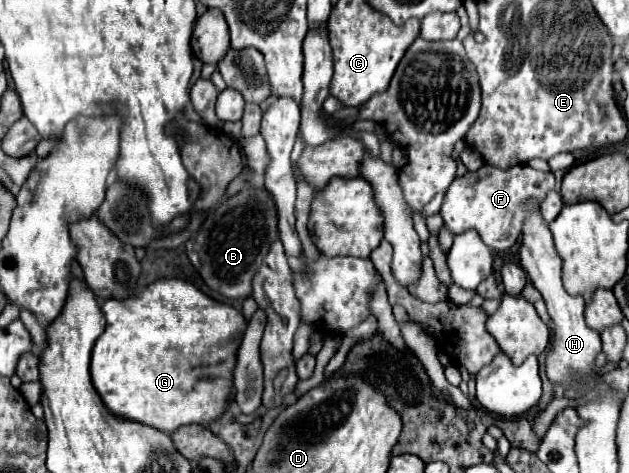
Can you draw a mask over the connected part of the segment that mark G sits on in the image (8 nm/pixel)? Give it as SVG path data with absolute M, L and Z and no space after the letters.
M182 279L154 281L144 293L126 301L108 299L102 311L106 315L106 329L92 349L90 373L94 387L112 413L174 433L182 425L212 423L230 409L236 349L248 325L240 311L232 305L214 301Z

